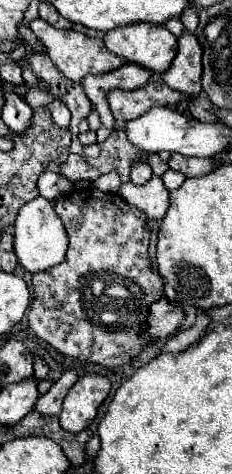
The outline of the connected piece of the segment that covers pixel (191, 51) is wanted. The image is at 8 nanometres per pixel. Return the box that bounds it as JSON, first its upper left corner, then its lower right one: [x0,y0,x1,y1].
[162,30,202,98]

